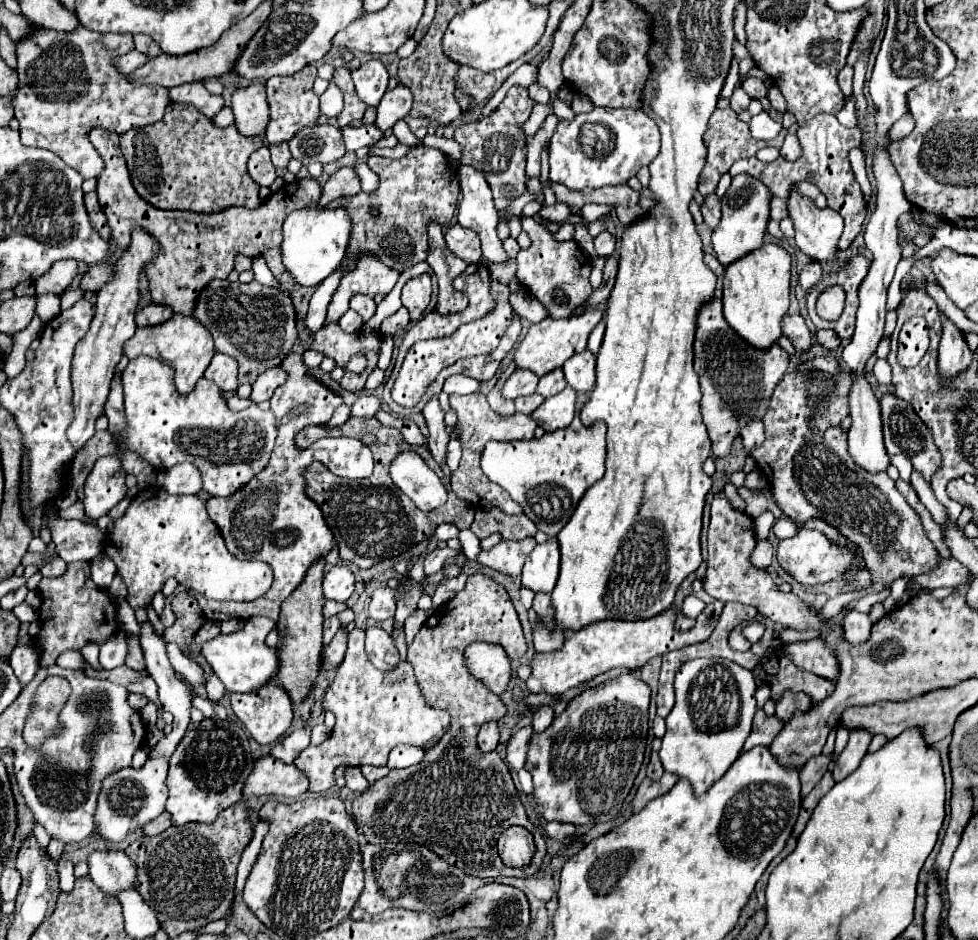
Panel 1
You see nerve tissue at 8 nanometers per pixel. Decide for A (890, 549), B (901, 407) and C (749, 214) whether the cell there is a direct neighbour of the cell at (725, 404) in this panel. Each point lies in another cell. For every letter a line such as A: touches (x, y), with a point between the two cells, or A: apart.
A: touches (771, 396)
B: apart
C: touches (719, 261)

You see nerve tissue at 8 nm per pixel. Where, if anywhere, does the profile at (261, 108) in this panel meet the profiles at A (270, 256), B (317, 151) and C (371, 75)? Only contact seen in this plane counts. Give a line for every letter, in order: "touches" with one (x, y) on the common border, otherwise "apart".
A: apart
B: apart
C: apart

